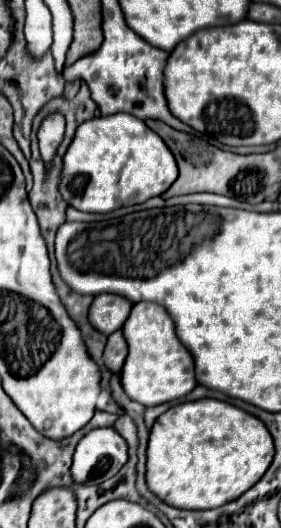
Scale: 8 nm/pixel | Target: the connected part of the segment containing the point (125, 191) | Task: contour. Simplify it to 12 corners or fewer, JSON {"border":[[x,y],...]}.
{"border":[[120,112],[80,124],[62,158],[68,206],[106,214],[160,196],[178,166]]}

